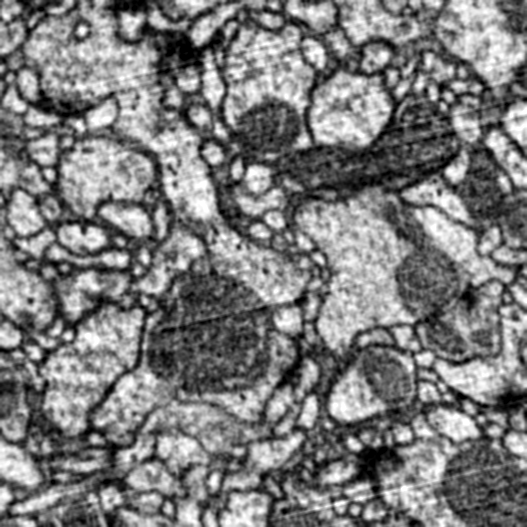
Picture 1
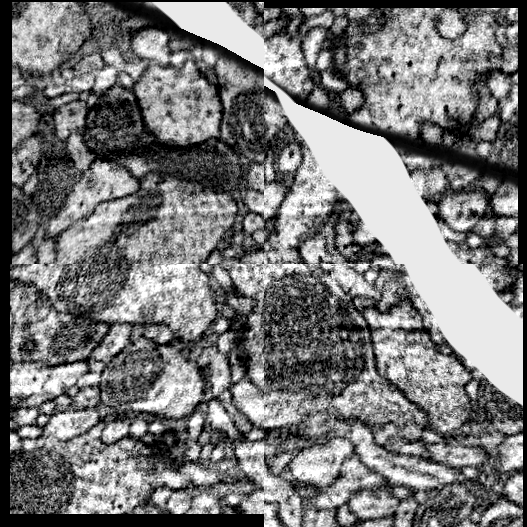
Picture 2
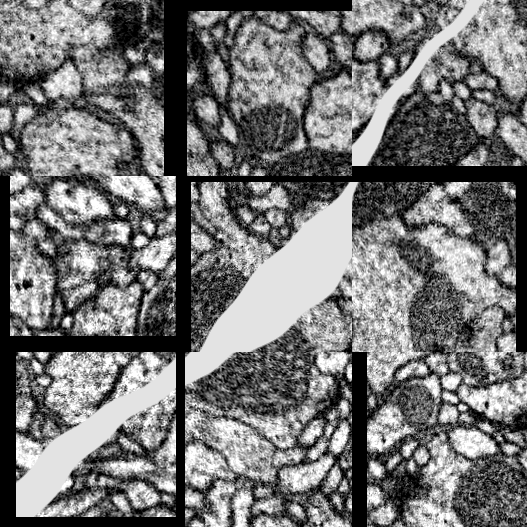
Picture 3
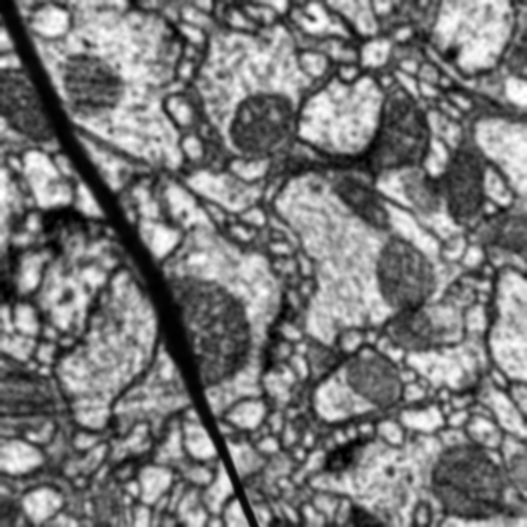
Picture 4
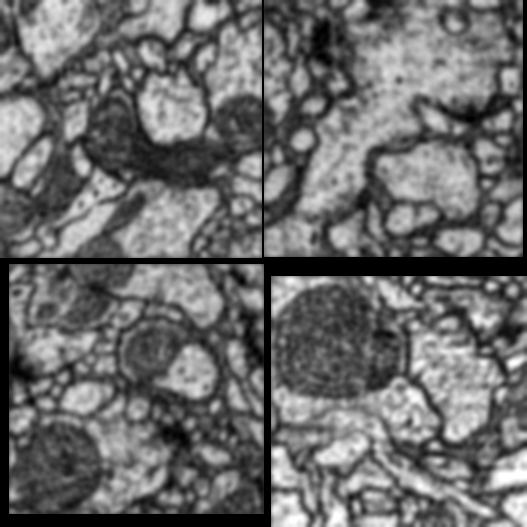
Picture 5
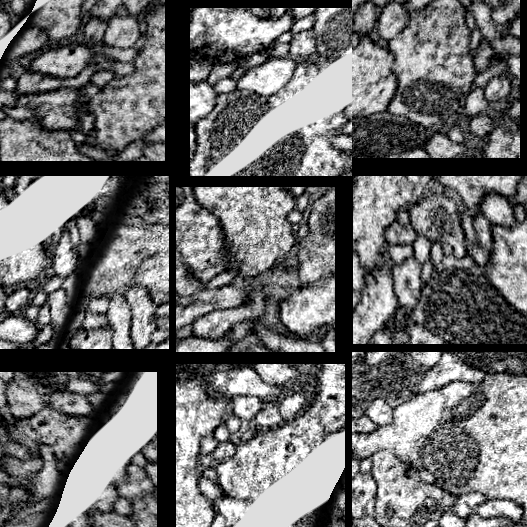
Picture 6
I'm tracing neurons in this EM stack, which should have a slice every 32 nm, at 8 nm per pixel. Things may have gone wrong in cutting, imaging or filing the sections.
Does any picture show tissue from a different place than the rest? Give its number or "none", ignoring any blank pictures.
none

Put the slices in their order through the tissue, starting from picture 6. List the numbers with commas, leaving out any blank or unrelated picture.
6, 3, 1, 5, 2, 4

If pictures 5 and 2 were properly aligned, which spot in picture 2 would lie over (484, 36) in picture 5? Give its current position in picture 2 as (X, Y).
(476, 42)

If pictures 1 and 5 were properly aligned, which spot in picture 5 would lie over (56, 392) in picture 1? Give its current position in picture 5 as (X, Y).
(480, 402)

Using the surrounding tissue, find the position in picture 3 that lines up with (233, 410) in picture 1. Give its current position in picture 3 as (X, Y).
(261, 433)

